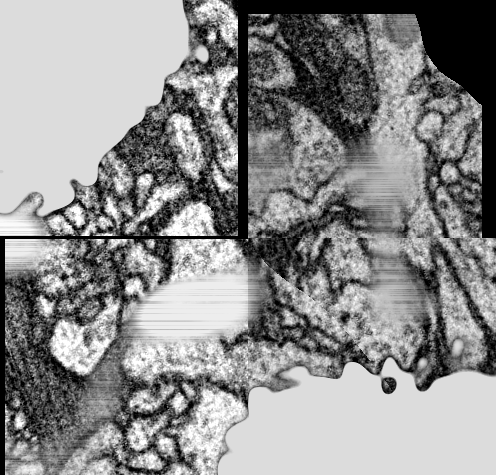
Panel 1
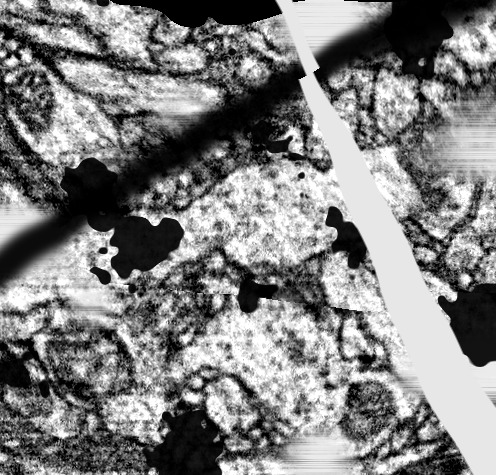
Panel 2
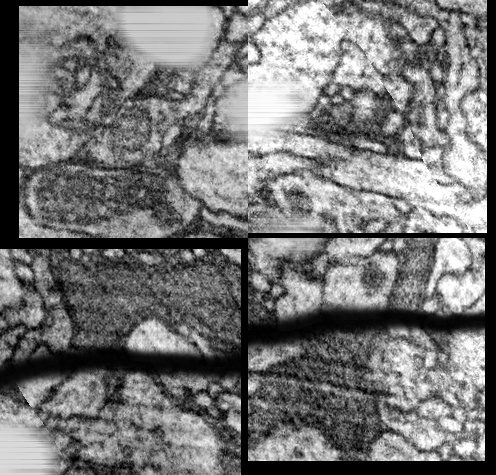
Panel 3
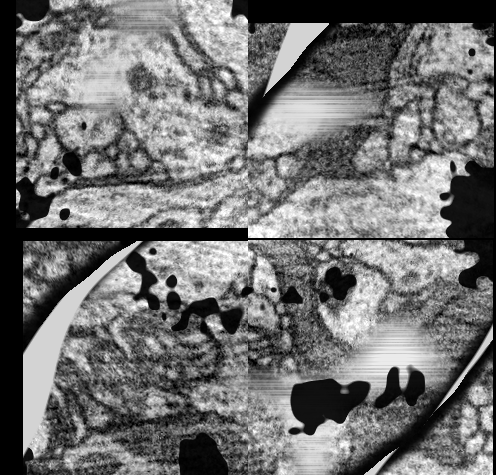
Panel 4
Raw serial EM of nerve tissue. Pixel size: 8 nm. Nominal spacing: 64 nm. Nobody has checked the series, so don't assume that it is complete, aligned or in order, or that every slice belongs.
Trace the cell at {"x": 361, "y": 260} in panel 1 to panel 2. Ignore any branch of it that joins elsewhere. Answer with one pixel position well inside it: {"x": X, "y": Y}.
{"x": 227, "y": 404}

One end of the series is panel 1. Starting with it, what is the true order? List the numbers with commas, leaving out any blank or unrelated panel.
1, 3, 4, 2

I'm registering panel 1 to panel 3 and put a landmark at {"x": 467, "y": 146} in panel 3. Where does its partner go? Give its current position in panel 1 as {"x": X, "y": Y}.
{"x": 339, "y": 175}

